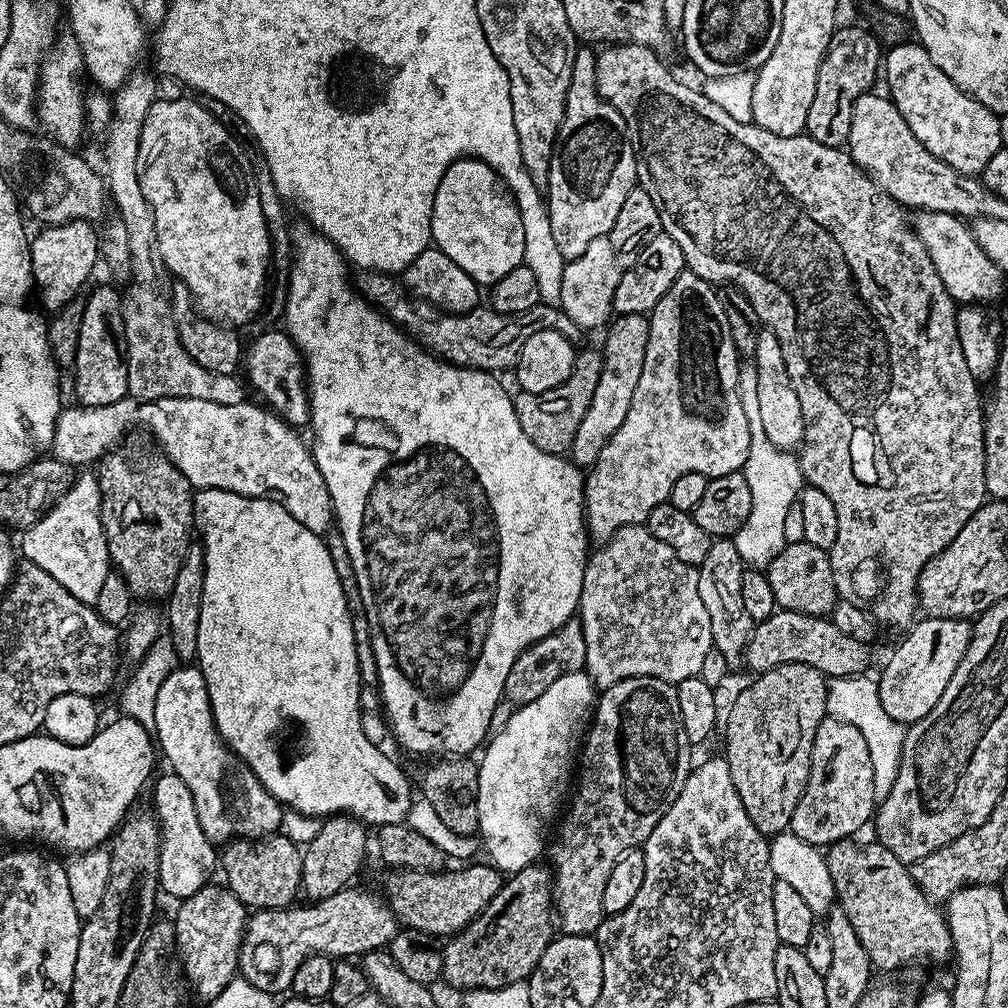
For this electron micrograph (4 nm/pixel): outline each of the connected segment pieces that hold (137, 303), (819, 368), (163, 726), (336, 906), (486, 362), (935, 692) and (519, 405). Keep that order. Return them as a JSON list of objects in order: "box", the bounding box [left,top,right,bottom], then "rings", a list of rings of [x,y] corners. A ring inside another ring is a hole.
[{"box":[104,70,245,406],"rings":[[[136,70],[131,73],[127,84],[115,89],[111,97],[112,117],[106,129],[108,141],[104,144],[104,168],[106,173],[106,191],[114,205],[115,215],[126,222],[130,241],[130,254],[132,255],[132,278],[122,296],[124,310],[124,357],[128,368],[128,396],[137,402],[157,400],[158,398],[202,398],[206,402],[218,402],[222,406],[234,406],[245,403],[245,385],[239,384],[236,376],[214,374],[210,370],[202,370],[190,354],[182,346],[178,338],[178,330],[172,313],[172,286],[170,273],[164,267],[164,259],[158,246],[158,230],[154,222],[154,214],[150,202],[146,202],[146,194],[142,194],[140,185],[140,164],[138,163],[138,146],[142,138],[142,126],[146,122],[146,114],[150,106],[156,103],[156,80],[146,73]]]},{"box":[596,42,988,625],"rings":[[[615,42],[609,43],[605,48],[608,49],[596,56],[596,93],[610,106],[614,106],[614,110],[618,110],[618,114],[622,118],[622,122],[624,123],[623,133],[628,143],[632,145],[632,153],[636,159],[636,178],[639,187],[644,188],[646,194],[650,194],[650,199],[654,201],[654,206],[660,204],[658,214],[664,212],[664,218],[660,221],[663,235],[674,238],[674,242],[678,242],[678,248],[682,250],[682,254],[684,255],[687,271],[692,272],[698,278],[707,280],[713,286],[720,286],[723,280],[729,280],[730,283],[737,284],[744,291],[745,298],[752,303],[752,308],[756,311],[757,318],[761,320],[759,323],[765,328],[771,328],[782,346],[782,354],[786,357],[786,370],[790,370],[790,378],[794,382],[794,390],[798,390],[798,402],[802,402],[802,414],[804,415],[804,443],[798,449],[800,469],[802,470],[805,481],[811,487],[822,490],[822,494],[826,494],[826,498],[830,498],[830,502],[834,502],[834,514],[838,514],[838,534],[834,538],[832,547],[827,549],[830,566],[834,574],[834,582],[836,583],[837,597],[840,600],[845,600],[861,608],[877,625],[911,625],[914,617],[917,615],[915,612],[918,612],[916,583],[926,566],[926,562],[930,562],[930,558],[934,558],[942,550],[946,550],[946,546],[950,546],[950,542],[954,542],[958,530],[962,530],[962,526],[966,526],[966,522],[970,522],[970,518],[983,506],[988,496],[988,491],[986,490],[986,462],[984,461],[984,417],[986,415],[986,408],[983,403],[980,405],[981,385],[974,378],[974,374],[970,374],[970,366],[966,366],[966,357],[962,354],[962,342],[958,342],[958,326],[956,325],[957,301],[953,300],[950,293],[946,290],[942,278],[938,278],[938,270],[934,268],[934,262],[930,260],[930,254],[926,250],[926,246],[921,242],[920,235],[916,233],[911,223],[906,222],[906,216],[904,220],[904,215],[906,215],[904,205],[899,204],[894,198],[890,198],[890,194],[883,192],[868,176],[867,172],[854,163],[851,154],[844,148],[822,146],[822,142],[814,142],[814,138],[807,134],[778,136],[776,134],[770,134],[768,130],[762,130],[757,124],[736,122],[730,114],[722,110],[717,103],[710,101],[700,90],[697,90],[695,87],[692,89],[690,85],[676,80],[675,74],[668,72],[667,66],[660,61],[661,57],[652,48],[638,46],[637,44],[617,44]]]},{"box":[154,666,233,842],"rings":[[[176,666],[162,682],[154,709],[154,740],[159,755],[168,759],[167,767],[182,778],[190,794],[194,794],[194,810],[198,810],[198,822],[206,838],[213,842],[233,839],[233,817],[220,813],[220,804],[216,804],[216,772],[220,772],[224,756],[216,760],[216,743],[221,739],[210,706],[210,694],[206,690],[206,678],[199,667]]]},{"box":[239,886,398,993],"rings":[[[349,886],[325,900],[305,903],[305,908],[289,906],[253,911],[240,943],[239,975],[258,990],[287,993],[298,966],[302,966],[307,956],[360,958],[366,952],[387,949],[397,934],[398,917],[389,908],[387,899],[377,896],[364,888]]]},{"box":[358,271,582,374],"rings":[[[365,271],[358,280],[358,288],[369,304],[383,310],[397,328],[408,333],[425,352],[439,356],[450,364],[459,364],[461,368],[480,368],[484,372],[500,374],[503,368],[511,369],[518,354],[536,329],[558,330],[558,334],[569,340],[579,341],[582,329],[564,313],[564,309],[555,304],[538,303],[530,310],[517,316],[503,316],[493,312],[491,307],[477,306],[470,312],[441,312],[431,304],[417,303],[407,291],[396,284],[391,275],[382,272]]]},{"box":[878,616,972,726],"rings":[[[930,616],[917,619],[905,632],[908,633],[900,644],[900,652],[889,658],[884,673],[878,676],[878,683],[886,714],[890,714],[894,722],[907,726],[926,718],[926,714],[938,706],[946,682],[954,678],[954,670],[958,670],[958,662],[962,662],[970,646],[972,624],[966,620]]]},{"box":[514,350,602,454],"rings":[[[580,350],[576,353],[574,370],[570,374],[570,378],[566,378],[566,382],[562,382],[562,386],[554,386],[554,390],[546,390],[545,392],[517,391],[515,393],[514,403],[518,422],[526,433],[526,438],[530,438],[530,442],[534,442],[534,446],[538,446],[538,450],[564,454],[571,449],[572,439],[578,430],[578,422],[582,422],[582,417],[586,415],[586,406],[590,406],[590,398],[594,398],[594,390],[598,387],[598,374],[601,370],[602,355],[599,351],[583,352]]]}]

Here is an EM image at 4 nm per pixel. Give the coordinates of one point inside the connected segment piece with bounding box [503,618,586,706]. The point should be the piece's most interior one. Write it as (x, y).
(564, 652)

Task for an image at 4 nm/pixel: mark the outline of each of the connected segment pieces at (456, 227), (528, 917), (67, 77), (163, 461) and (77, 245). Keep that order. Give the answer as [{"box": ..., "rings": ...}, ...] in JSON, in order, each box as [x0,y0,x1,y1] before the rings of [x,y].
[{"box":[432,158,530,286],"rings":[[[465,158],[456,160],[442,174],[442,182],[438,182],[438,190],[434,194],[432,207],[432,244],[440,249],[454,266],[462,266],[470,278],[481,286],[491,286],[510,274],[519,264],[524,263],[524,251],[530,242],[529,229],[522,222],[520,207],[516,205],[516,198],[508,189],[505,177],[485,160]]]},{"box":[443,862,554,990],"rings":[[[537,862],[526,866],[520,872],[511,873],[498,890],[498,894],[494,894],[486,910],[482,910],[478,918],[471,920],[462,931],[457,932],[443,945],[443,983],[448,983],[452,988],[475,990],[501,988],[527,981],[532,971],[538,966],[542,954],[546,954],[546,946],[554,938],[554,905],[552,903],[554,881],[551,871],[545,865],[543,868],[542,865],[543,863]]]},{"box":[36,35,86,149],"rings":[[[61,35],[52,45],[51,52],[40,66],[40,87],[36,89],[36,119],[39,127],[45,128],[47,135],[63,148],[75,149],[76,143],[86,133],[86,69],[82,46],[76,37]]]},{"box":[98,443,194,602],"rings":[[[121,443],[115,450],[107,453],[98,464],[100,517],[102,530],[106,534],[108,559],[111,567],[127,582],[133,597],[140,599],[141,596],[144,602],[163,601],[174,586],[178,566],[182,566],[182,558],[194,536],[192,518],[194,489],[182,474],[182,470],[174,466],[169,456],[159,450],[151,452],[144,444],[128,443]]]},{"box":[30,220,101,314],"rings":[[[86,220],[49,224],[39,230],[41,232],[37,236],[35,233],[30,240],[34,288],[38,296],[40,292],[40,300],[49,308],[49,313],[55,314],[75,301],[80,291],[85,291],[84,283],[91,278],[96,260],[98,264],[101,259],[100,238],[97,229]]]}]

